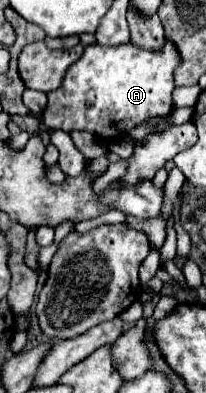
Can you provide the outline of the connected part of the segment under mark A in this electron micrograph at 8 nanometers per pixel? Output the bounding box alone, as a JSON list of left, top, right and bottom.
[43,40,179,142]

